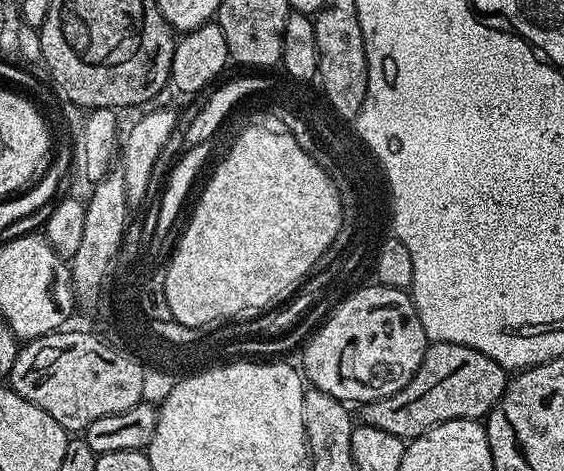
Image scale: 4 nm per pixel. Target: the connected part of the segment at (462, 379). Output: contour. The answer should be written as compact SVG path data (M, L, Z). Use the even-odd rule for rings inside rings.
M477 352L477 356L469 358L469 364L457 366L453 372L443 376L437 384L433 384L429 390L419 394L417 398L405 398L405 402L399 402L399 406L391 406L393 410L387 412L383 420L379 420L385 412L383 406L389 406L389 396L383 396L375 402L368 402L362 407L362 421L373 428L385 428L385 432L393 432L393 436L404 440L410 440L421 436L430 426L436 426L449 420L458 418L486 419L492 408L501 400L501 396L507 390L509 374L504 367L498 366L490 354Z

